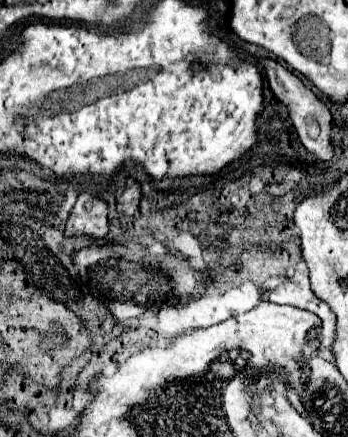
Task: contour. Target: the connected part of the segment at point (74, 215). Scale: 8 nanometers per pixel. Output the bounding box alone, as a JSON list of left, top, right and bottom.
[65,191,107,235]

